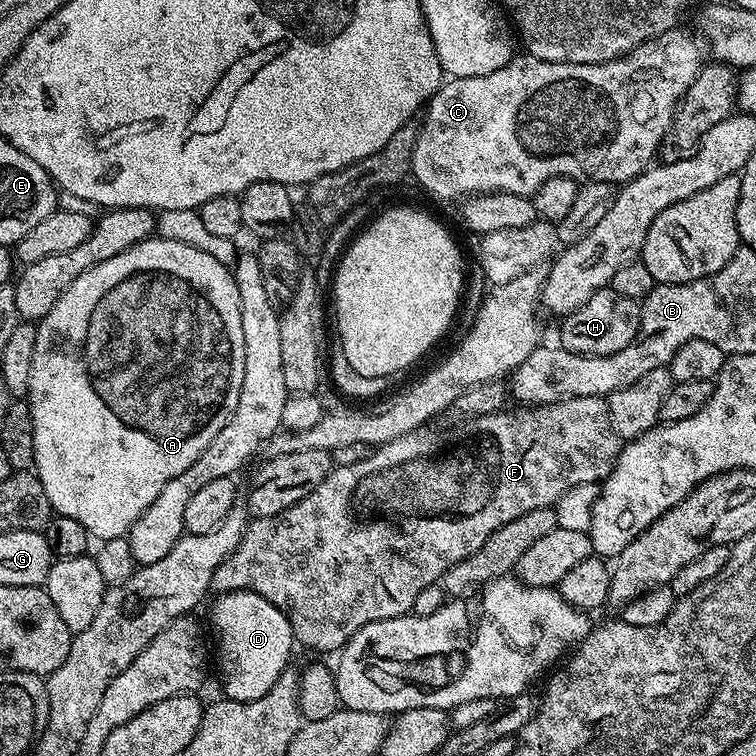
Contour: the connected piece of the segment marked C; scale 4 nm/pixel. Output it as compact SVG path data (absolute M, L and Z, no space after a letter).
M677 26L666 34L658 34L653 40L642 42L624 56L601 64L546 62L527 54L517 54L513 56L510 63L502 66L502 70L494 70L494 74L457 76L445 79L439 90L428 101L426 111L423 113L423 116L425 115L424 125L422 123L419 125L414 142L411 179L416 179L430 195L437 196L440 200L457 200L457 202L470 196L479 196L485 192L505 192L506 194L518 194L531 198L535 196L540 185L559 176L565 176L577 182L592 181L594 183L608 183L613 186L627 184L635 176L640 176L646 169L652 167L660 150L660 143L663 142L664 136L670 130L672 119L676 117L676 107L680 105L680 99L686 94L686 90L690 90L690 82L694 82L694 78L698 78L700 69L705 63L706 56L702 51L701 41L691 31L689 31L690 33L683 32L682 29L683 27Z

